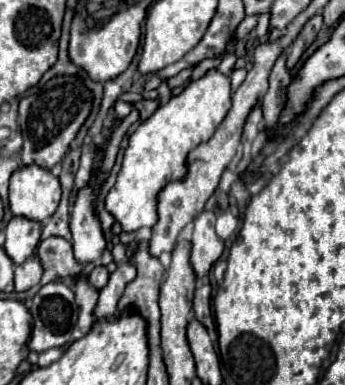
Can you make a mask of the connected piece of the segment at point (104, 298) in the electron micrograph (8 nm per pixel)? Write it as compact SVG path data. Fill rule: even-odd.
M121 263L117 267L117 271L109 275L107 285L99 291L99 301L95 305L93 319L107 319L107 317L115 315L117 301L123 293L123 285L127 285L127 281L131 281L131 277L135 277L135 269L131 269L131 263Z

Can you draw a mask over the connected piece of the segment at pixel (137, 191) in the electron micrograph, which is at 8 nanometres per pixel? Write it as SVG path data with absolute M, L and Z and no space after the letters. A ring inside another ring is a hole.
M209 69L201 79L189 81L187 87L179 95L171 97L165 105L161 105L147 121L139 123L139 127L129 137L129 147L123 155L121 173L117 175L115 185L109 189L107 197L105 197L105 209L121 223L123 231L137 231L141 227L155 225L157 193L163 189L163 185L183 177L183 173L187 171L187 167L185 167L187 153L191 149L195 149L199 143L207 141L215 133L215 129L221 125L221 121L225 119L229 109L231 109L231 79L229 79L229 75L223 75L217 69Z

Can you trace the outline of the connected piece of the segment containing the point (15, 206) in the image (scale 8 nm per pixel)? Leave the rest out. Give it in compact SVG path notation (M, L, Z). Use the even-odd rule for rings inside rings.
M23 165L11 175L9 207L13 215L45 221L51 217L61 199L59 177L39 165Z

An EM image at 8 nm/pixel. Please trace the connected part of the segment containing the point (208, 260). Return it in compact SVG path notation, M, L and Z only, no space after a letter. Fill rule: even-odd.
M205 209L195 219L195 231L191 239L191 265L197 275L197 279L211 273L213 263L221 257L223 241L215 235L215 213L211 209Z

